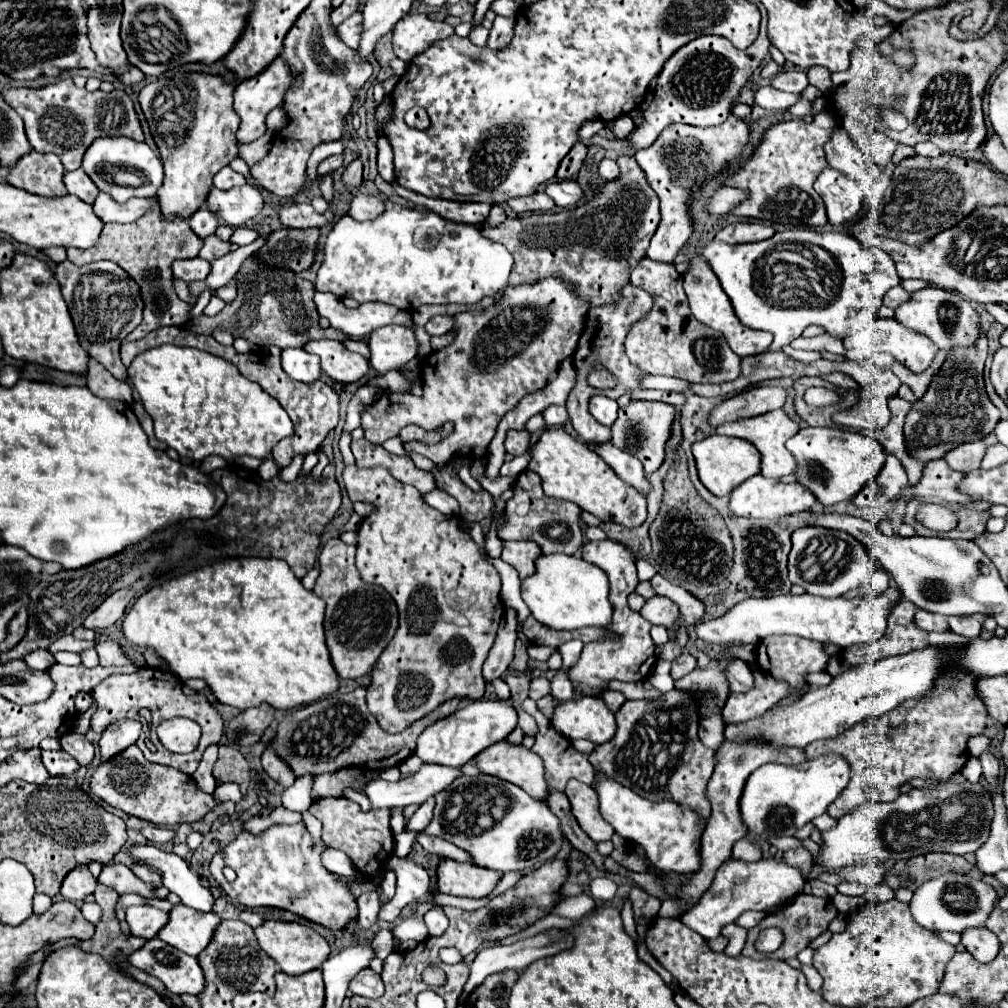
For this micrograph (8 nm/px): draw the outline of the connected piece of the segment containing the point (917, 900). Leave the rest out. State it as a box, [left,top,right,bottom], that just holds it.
[910,874,998,932]

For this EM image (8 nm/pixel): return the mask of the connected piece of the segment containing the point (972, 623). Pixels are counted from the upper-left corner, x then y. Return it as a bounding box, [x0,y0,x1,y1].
[948,618,982,638]

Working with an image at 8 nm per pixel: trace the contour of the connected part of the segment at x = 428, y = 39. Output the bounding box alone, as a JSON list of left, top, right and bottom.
[392,14,454,62]

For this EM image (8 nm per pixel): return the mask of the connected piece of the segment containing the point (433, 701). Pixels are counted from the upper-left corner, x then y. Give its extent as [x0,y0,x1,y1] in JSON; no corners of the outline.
[344,466,504,732]

